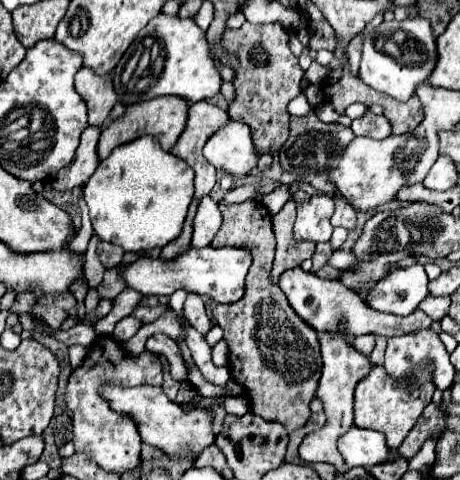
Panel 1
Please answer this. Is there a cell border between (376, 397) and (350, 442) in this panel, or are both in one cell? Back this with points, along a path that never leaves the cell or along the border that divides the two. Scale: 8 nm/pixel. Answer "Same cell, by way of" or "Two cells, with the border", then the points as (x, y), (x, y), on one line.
Two cells, with the border (354, 426), (363, 429), (372, 429), (373, 431), (380, 431), (382, 434), (385, 434), (387, 445), (390, 448), (392, 448), (392, 450), (396, 453)

